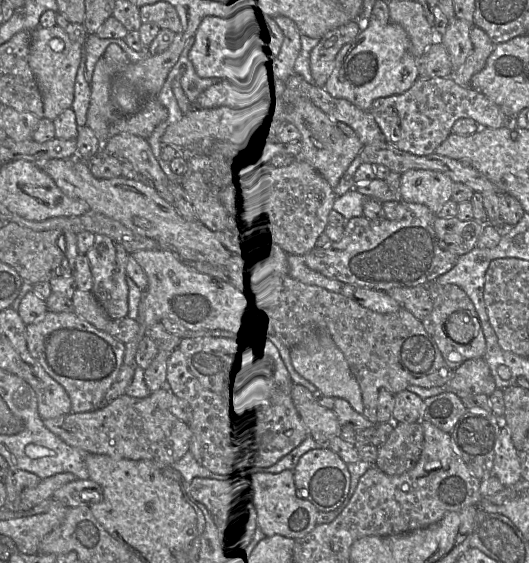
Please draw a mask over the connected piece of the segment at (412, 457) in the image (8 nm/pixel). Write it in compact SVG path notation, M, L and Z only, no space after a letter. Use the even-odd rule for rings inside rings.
M420 422L395 424L383 444L377 447L377 458L372 466L391 476L404 474L415 467L423 450L424 434Z

